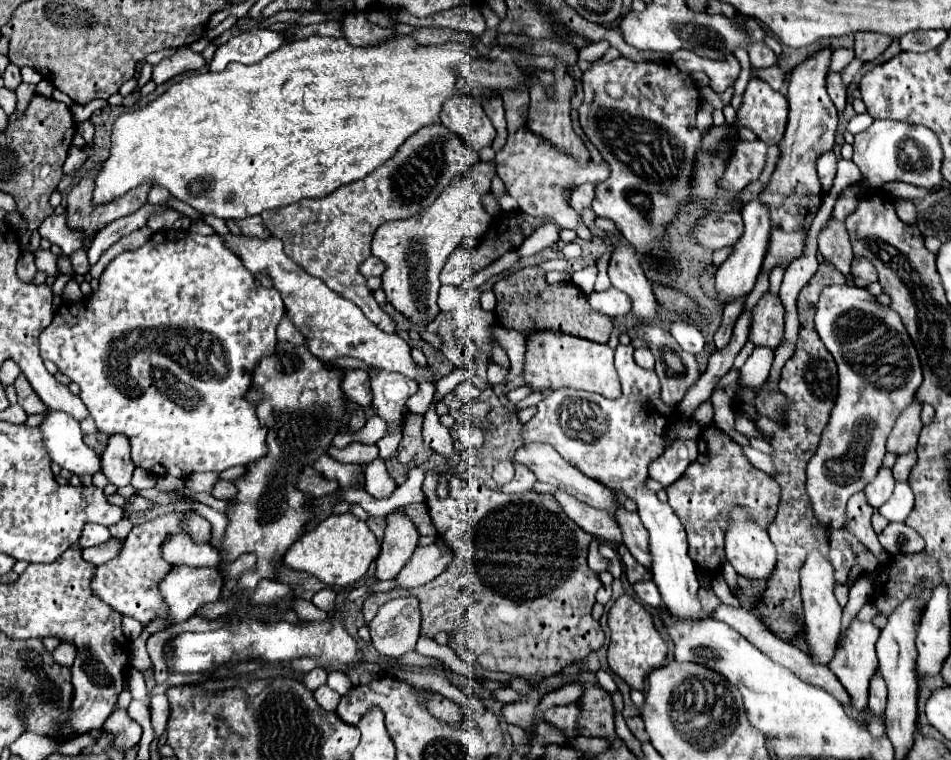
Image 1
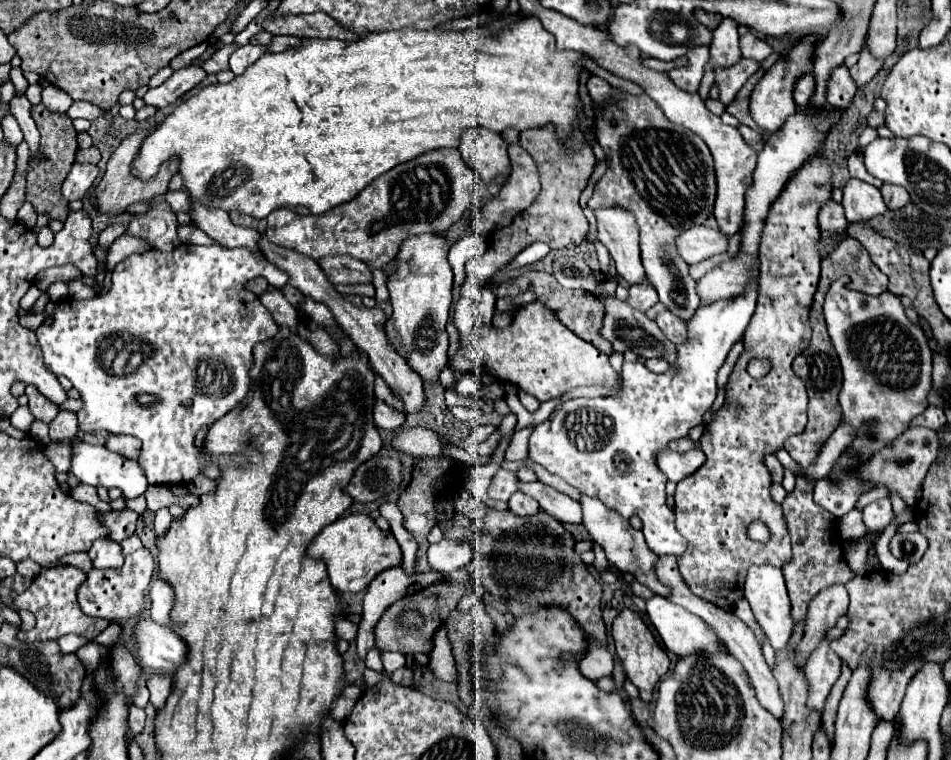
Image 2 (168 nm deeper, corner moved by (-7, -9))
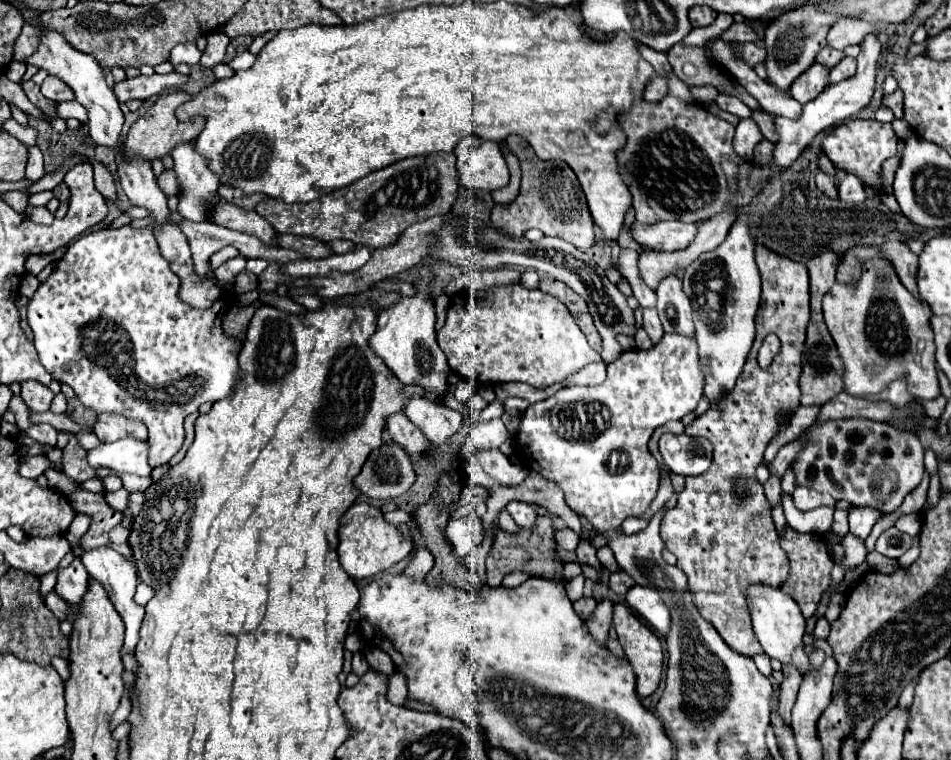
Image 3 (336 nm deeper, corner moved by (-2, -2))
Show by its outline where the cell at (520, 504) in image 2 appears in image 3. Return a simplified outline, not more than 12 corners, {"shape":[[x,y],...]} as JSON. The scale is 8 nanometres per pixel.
{"shape":[[511,501],[505,509],[519,527],[533,527],[531,503]]}

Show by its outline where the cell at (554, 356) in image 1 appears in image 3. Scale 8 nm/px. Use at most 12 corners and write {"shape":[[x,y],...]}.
{"shape":[[519,283],[459,291],[437,343],[473,385],[545,389],[601,361]]}

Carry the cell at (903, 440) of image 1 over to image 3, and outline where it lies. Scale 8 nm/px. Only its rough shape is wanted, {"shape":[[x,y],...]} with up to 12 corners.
{"shape":[[811,425],[797,485],[889,513],[921,483],[915,433]]}

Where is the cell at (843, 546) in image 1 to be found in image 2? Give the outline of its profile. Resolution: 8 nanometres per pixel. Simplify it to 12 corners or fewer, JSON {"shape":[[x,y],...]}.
{"shape":[[844,586],[822,590],[808,606],[796,666],[848,610]]}

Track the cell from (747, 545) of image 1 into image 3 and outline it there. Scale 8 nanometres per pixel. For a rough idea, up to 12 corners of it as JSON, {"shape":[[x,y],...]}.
{"shape":[[747,587],[763,651],[807,673],[805,619],[779,587]]}

